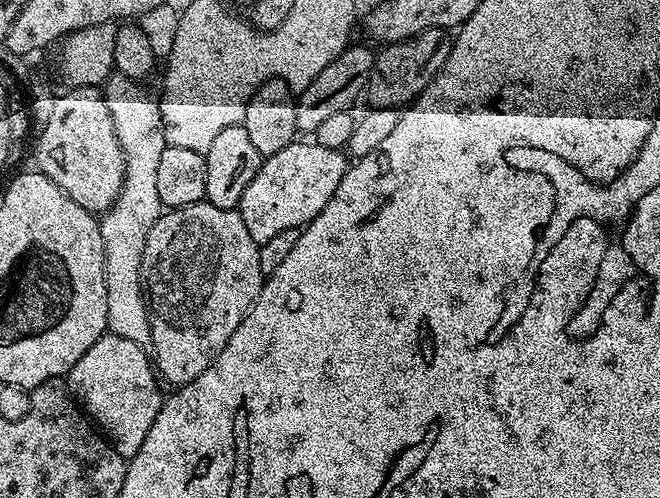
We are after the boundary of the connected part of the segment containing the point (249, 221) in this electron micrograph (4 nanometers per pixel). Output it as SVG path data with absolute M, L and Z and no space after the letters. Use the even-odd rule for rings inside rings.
M293 142L286 150L263 157L260 169L254 178L250 178L250 186L242 190L238 211L256 244L270 242L270 238L282 234L282 230L303 229L315 216L322 214L326 202L334 198L342 174L348 169L349 157L341 149L327 148L315 142L300 143Z

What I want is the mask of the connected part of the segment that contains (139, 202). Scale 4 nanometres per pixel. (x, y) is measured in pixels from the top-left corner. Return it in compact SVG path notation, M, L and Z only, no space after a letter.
M113 75L106 84L106 99L110 106L110 118L114 118L114 130L118 134L118 142L122 146L124 155L124 181L118 198L111 208L99 217L102 246L104 247L104 281L106 282L106 310L108 311L108 332L113 336L130 338L134 346L138 346L147 353L152 351L152 331L148 321L148 305L142 291L140 267L142 254L146 250L146 238L158 222L162 214L162 205L158 198L158 161L162 159L162 150L166 147L164 142L164 128L160 125L160 101L148 97L148 92L135 80L127 76Z

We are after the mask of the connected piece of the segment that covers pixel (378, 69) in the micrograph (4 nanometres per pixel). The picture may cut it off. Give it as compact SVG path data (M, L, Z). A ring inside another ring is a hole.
M427 28L405 40L385 44L376 52L376 61L368 79L366 100L373 108L403 109L426 90L428 83L442 70L452 49L453 37L442 28Z

